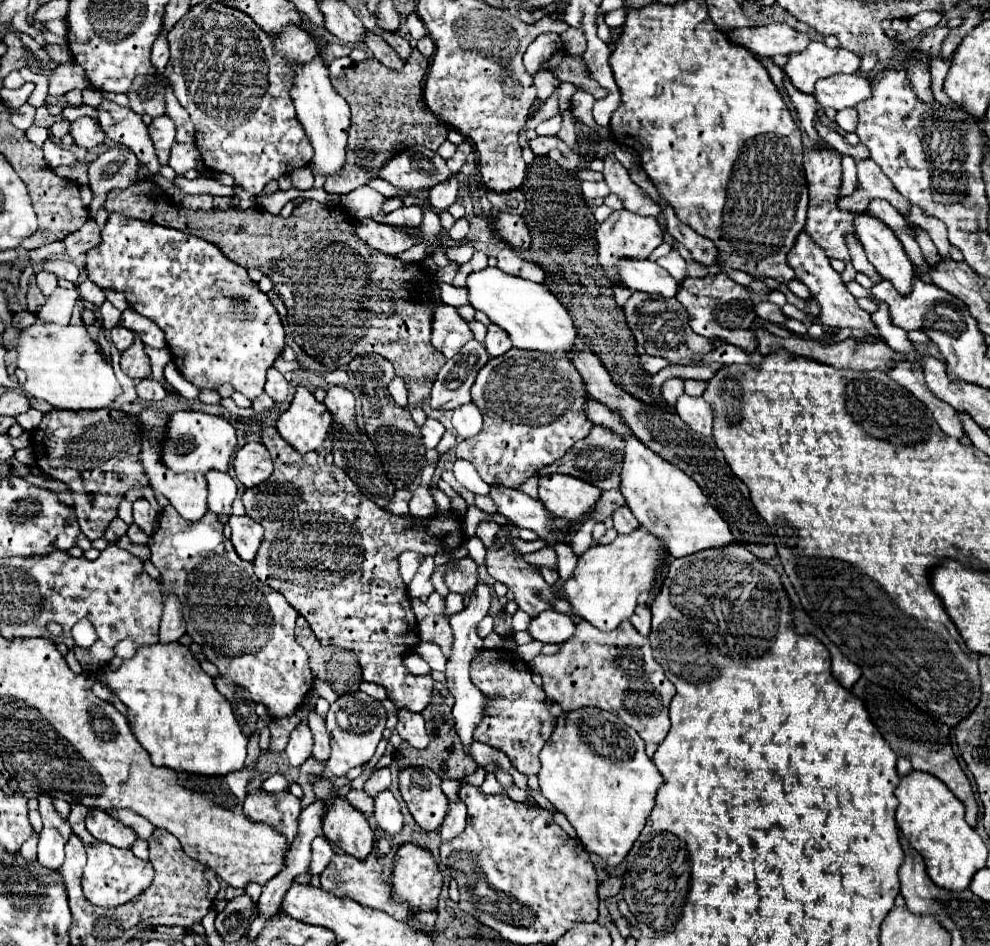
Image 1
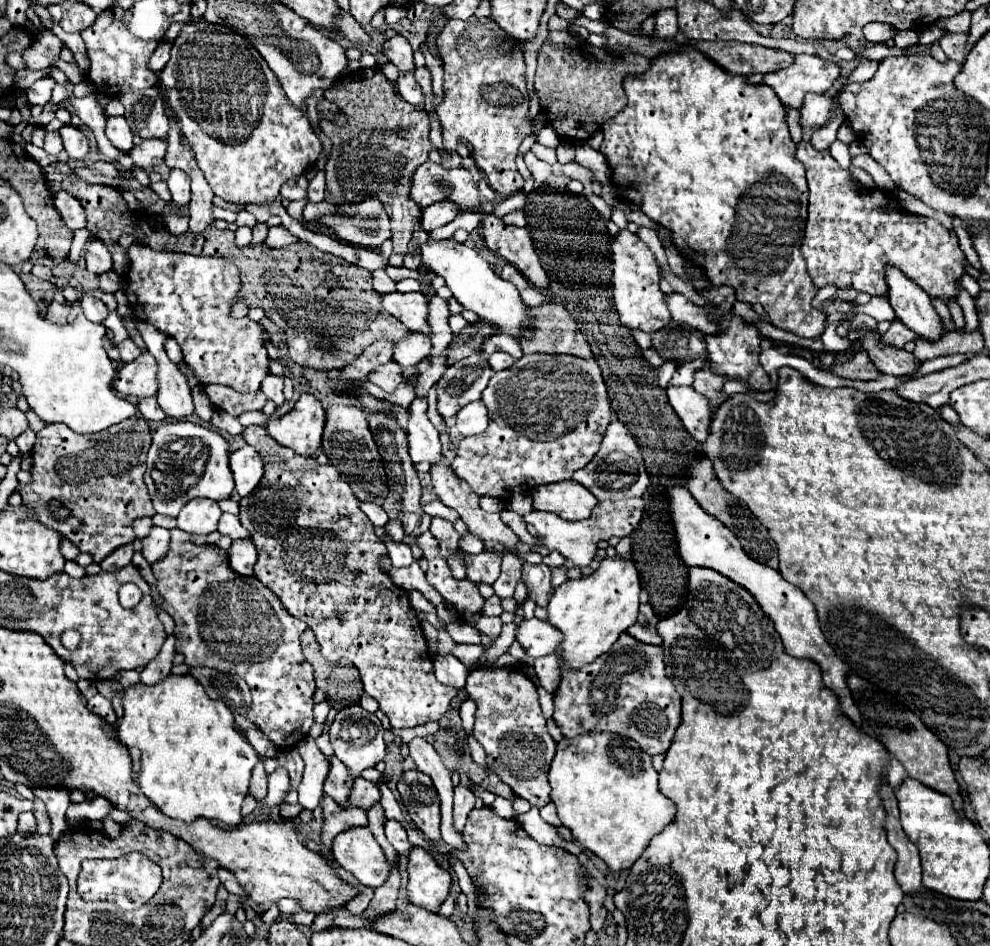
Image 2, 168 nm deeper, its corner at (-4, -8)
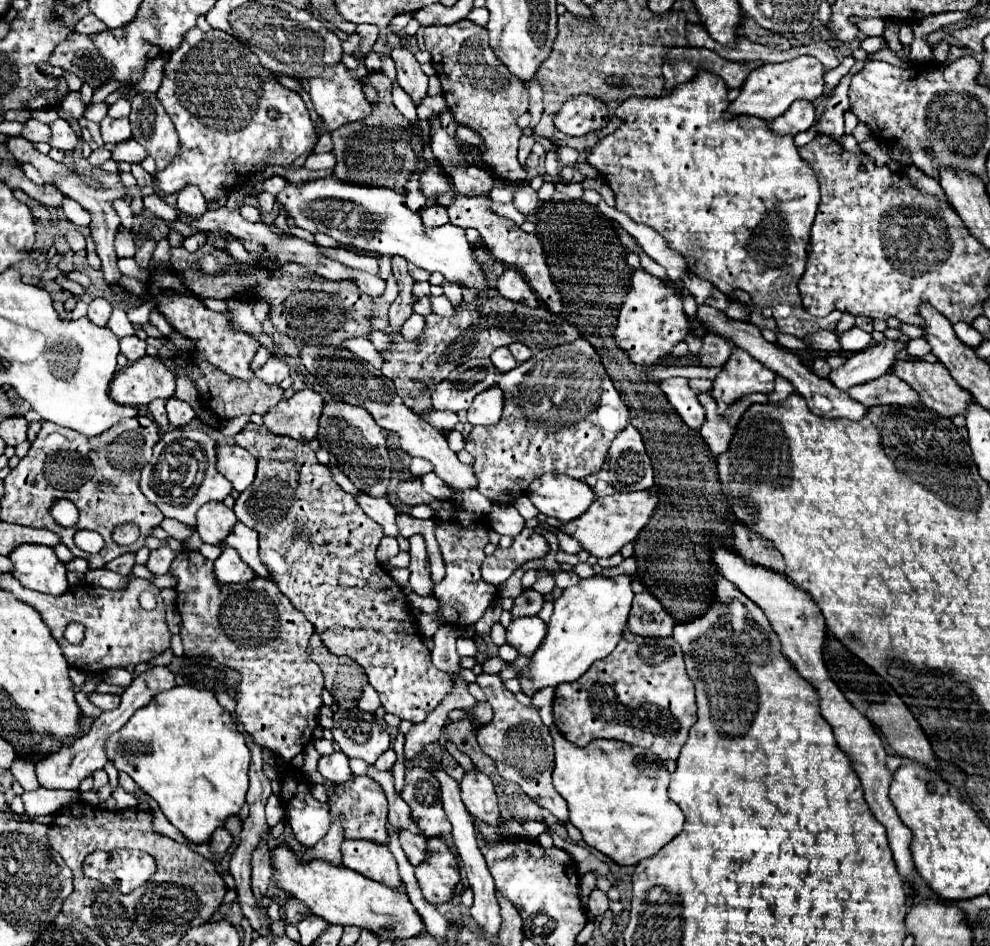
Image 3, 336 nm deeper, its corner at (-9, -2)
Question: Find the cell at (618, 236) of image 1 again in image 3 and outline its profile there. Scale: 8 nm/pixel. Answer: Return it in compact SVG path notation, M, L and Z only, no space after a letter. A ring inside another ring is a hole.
M635 269L625 303L619 311L617 329L613 333L617 345L629 353L631 361L637 365L663 363L673 345L689 335L689 329L689 317L683 311L683 299L677 287L673 287L673 283L661 281L645 269Z

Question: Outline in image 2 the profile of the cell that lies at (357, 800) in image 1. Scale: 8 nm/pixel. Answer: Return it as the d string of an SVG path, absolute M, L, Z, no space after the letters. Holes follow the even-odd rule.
M326 793L322 795L322 817L324 817L324 825L322 825L320 843L324 847L330 847L338 833L352 829L352 827L362 827L368 823L368 817L362 809L358 807L340 809L334 805L332 797L326 797Z

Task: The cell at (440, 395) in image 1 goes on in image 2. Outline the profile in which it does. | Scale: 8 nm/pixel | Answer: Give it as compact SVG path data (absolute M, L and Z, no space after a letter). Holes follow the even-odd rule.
M448 367L436 383L438 413L448 419L454 417L464 405L478 401L490 377L490 367Z

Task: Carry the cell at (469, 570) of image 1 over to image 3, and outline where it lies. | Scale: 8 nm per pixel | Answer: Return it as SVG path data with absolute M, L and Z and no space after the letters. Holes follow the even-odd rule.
M419 479L417 481L405 481L399 483L397 489L397 499L399 503L407 503L407 505L419 505L419 503L427 503L431 505L437 513L435 513L435 521L437 521L437 543L441 547L441 555L445 561L445 579L433 589L433 595L441 601L443 609L439 609L437 615L419 615L419 625L423 627L423 635L433 637L437 627L441 623L451 623L451 625L473 625L483 613L485 609L493 603L495 595L497 595L497 587L483 581L481 577L481 563L485 559L483 553L483 545L489 543L487 537L487 527L481 523L481 519L469 515L463 507L453 505L451 501L437 501L433 499L429 493L425 493L421 489Z

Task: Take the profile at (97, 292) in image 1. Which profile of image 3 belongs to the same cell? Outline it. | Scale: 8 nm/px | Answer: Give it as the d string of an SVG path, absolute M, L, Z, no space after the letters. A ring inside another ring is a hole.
M95 297L91 303L89 303L89 319L93 321L93 323L97 323L97 325L105 325L107 323L107 319L111 317L111 303L107 301L107 299L103 299L103 297Z

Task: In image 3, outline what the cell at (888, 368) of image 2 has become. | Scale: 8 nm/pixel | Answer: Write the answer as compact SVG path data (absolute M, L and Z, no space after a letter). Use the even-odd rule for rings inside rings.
M911 357L895 361L891 371L899 379L909 383L915 391L919 391L923 405L943 417L963 413L967 403L971 401L971 395L953 381L949 371L941 363L929 363Z

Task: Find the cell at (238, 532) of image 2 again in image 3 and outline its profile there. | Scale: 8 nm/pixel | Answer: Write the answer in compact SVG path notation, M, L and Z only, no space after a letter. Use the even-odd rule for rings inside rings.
M241 521L235 523L233 531L227 535L225 543L229 547L235 547L241 555L241 559L259 575L259 577L269 577L267 569L263 567L263 563L259 561L259 555L257 555L257 531L255 529L249 529L245 527Z

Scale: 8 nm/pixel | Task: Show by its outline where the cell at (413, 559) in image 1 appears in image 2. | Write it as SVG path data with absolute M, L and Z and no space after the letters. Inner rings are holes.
M376 527L374 533L384 541L384 545L386 545L386 549L388 549L388 555L390 555L394 567L408 567L408 565L414 561L410 547L404 545L404 543L400 543L400 541L394 541L394 539L384 531L384 527Z

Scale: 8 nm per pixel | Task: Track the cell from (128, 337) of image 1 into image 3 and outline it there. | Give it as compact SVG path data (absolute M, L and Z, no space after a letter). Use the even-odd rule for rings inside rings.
M137 335L123 337L119 343L121 343L121 353L129 359L129 363L133 363L133 361L137 361L139 357L145 355L145 347L147 347L147 343L141 341Z

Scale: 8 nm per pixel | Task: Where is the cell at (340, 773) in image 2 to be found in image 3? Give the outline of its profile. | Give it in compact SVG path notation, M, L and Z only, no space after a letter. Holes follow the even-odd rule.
M353 775L353 779L335 785L335 797L329 801L329 811L333 817L341 819L345 837L369 839L375 843L387 843L387 797L377 781L371 777Z

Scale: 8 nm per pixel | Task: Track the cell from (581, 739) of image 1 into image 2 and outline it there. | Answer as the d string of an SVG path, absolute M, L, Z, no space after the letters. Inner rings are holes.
M586 733L574 739L562 739L556 747L548 781L562 825L572 831L572 837L582 847L600 857L610 867L610 871L630 869L644 853L650 839L670 825L670 821L674 821L676 805L658 791L658 773L652 767L650 755L642 753L636 741L618 737L616 733Z

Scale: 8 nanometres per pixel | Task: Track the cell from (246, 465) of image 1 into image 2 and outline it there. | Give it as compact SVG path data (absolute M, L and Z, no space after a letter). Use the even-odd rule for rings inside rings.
M244 445L242 449L230 453L230 471L236 483L236 493L246 497L262 479L262 457L250 445Z

